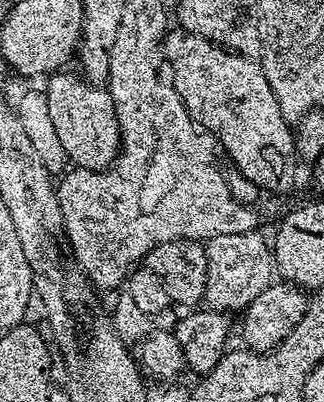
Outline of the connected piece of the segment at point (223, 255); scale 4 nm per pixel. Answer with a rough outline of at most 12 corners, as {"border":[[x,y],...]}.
{"border":[[261,231],[205,241],[207,297],[245,309],[272,283]]}

